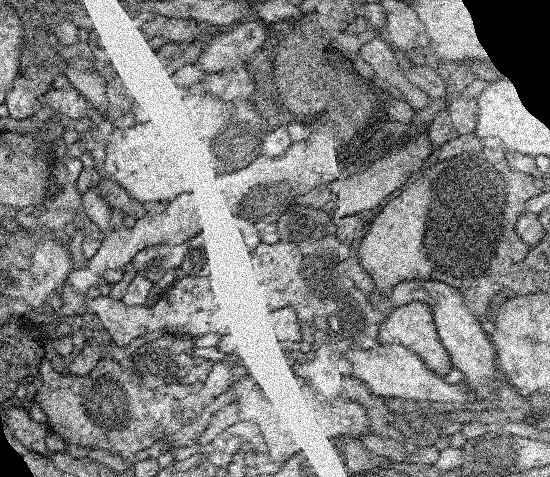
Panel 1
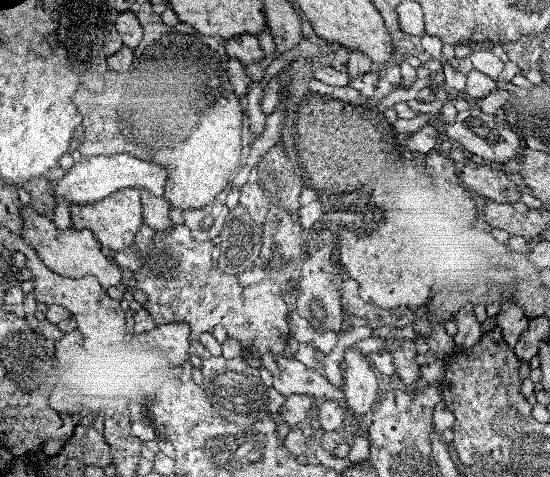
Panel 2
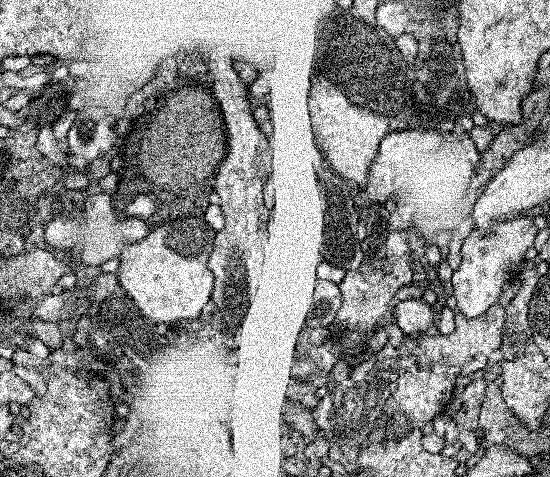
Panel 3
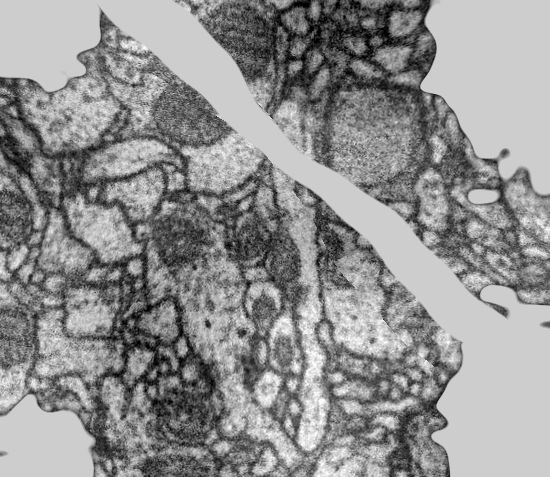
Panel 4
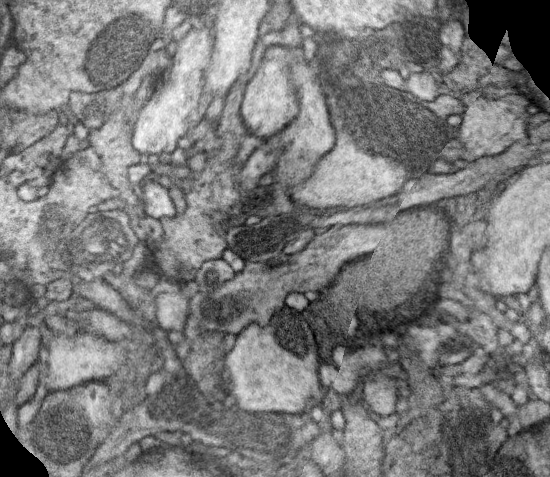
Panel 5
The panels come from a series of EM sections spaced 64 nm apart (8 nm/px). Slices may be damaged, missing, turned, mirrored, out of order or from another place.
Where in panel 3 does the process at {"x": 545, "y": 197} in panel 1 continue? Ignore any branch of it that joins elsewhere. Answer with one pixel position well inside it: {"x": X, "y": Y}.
{"x": 392, "y": 16}

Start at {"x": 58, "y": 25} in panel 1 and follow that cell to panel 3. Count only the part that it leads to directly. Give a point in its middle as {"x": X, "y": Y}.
{"x": 69, "y": 306}

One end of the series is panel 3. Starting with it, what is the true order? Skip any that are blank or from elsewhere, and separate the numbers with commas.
3, 5, 2, 4, 1

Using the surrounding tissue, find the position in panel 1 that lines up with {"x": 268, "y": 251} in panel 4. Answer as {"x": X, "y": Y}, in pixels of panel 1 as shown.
{"x": 283, "y": 211}

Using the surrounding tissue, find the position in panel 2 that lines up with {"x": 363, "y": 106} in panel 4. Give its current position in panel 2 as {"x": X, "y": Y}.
{"x": 334, "y": 121}

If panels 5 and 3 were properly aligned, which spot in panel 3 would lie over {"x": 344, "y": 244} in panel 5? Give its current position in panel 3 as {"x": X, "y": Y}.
{"x": 248, "y": 149}

